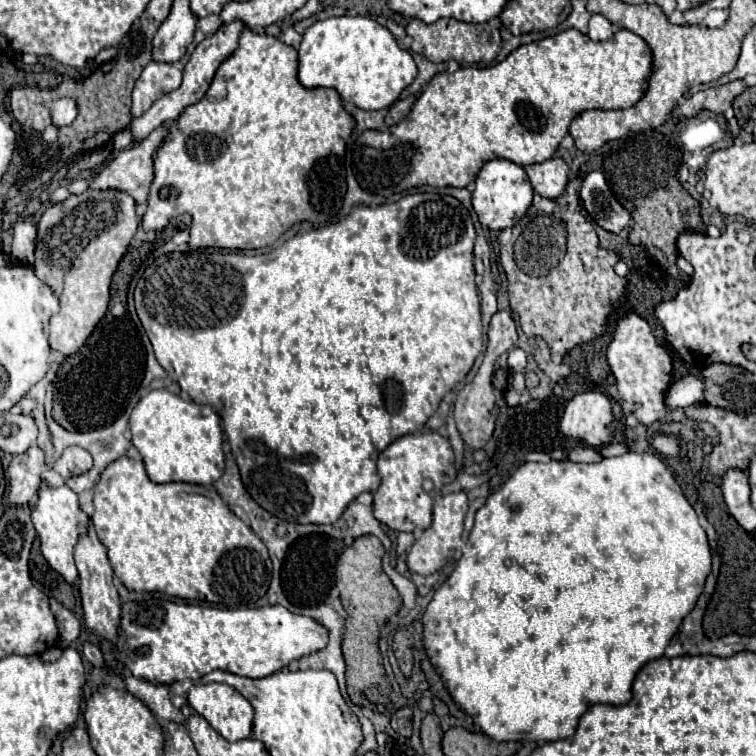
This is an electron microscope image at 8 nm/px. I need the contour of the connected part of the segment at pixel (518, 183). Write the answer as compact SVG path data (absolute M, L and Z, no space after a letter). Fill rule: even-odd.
M490 160L482 166L476 188L472 192L472 206L480 218L480 222L490 230L504 230L514 226L530 208L534 196L534 188L522 166L510 160Z

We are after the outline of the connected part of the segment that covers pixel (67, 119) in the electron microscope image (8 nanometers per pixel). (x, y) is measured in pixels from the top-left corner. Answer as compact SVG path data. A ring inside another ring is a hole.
M64 98L64 100L54 102L54 106L52 106L52 122L56 126L68 126L68 124L74 122L74 118L76 118L76 104L72 100Z

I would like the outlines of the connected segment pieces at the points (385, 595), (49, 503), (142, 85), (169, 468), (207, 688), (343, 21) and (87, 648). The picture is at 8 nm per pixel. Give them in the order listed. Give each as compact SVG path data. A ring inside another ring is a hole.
M360 536L352 546L348 546L336 564L336 586L340 590L340 600L346 606L346 634L342 638L344 658L348 664L348 696L354 704L366 706L374 712L384 712L390 702L390 680L382 666L382 656L378 648L380 628L386 620L402 608L402 598L390 578L382 570L384 546L376 536Z
M66 484L60 488L50 488L50 486L42 486L38 492L38 500L34 504L32 510L32 522L34 528L42 540L42 554L48 560L48 564L68 582L76 582L78 580L78 570L74 564L74 546L78 544L78 538L82 534L88 532L88 524L90 524L90 516L80 508L80 500L78 494L74 490L70 490Z
M150 62L136 80L130 118L140 118L160 96L176 90L182 82L182 70L174 64Z
M150 390L130 416L132 444L144 458L152 482L188 482L208 486L224 474L222 426L212 406L182 400L168 390Z
M194 684L188 702L228 742L252 736L254 708L236 688L228 684Z
M336 16L314 22L300 44L298 78L306 88L336 88L342 100L362 110L382 110L414 82L418 68L410 52L402 50L394 34L370 16Z
M84 642L84 648L82 648L82 654L84 658L92 664L92 666L104 666L104 656L100 652L100 648L92 642Z

